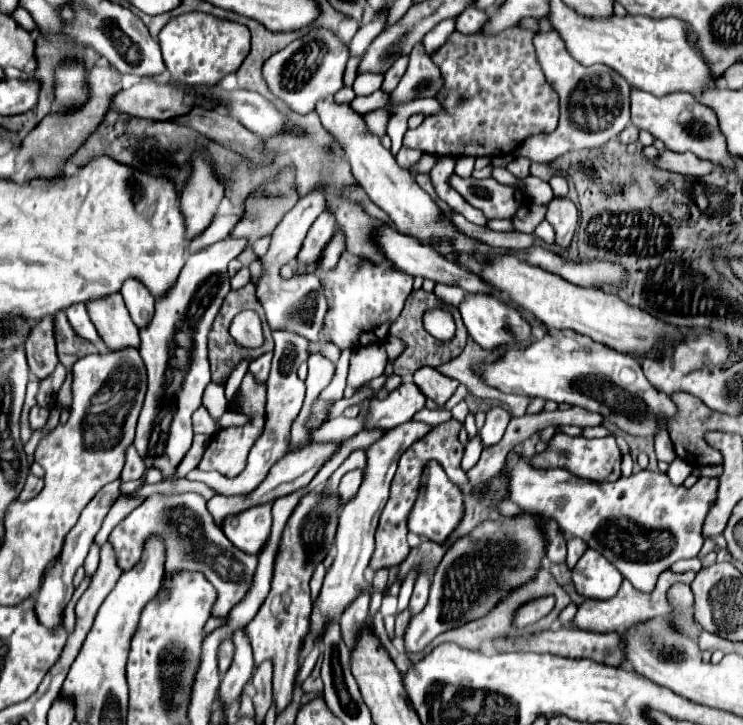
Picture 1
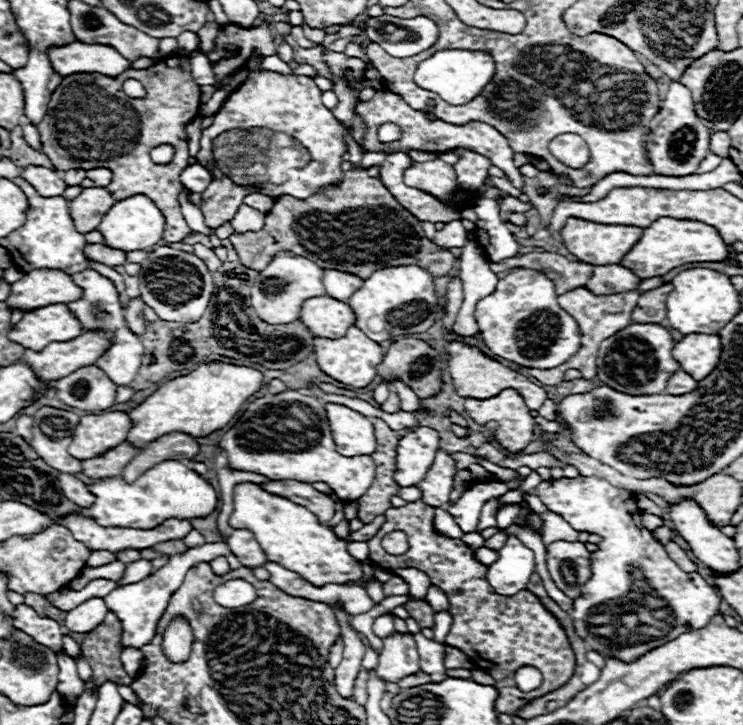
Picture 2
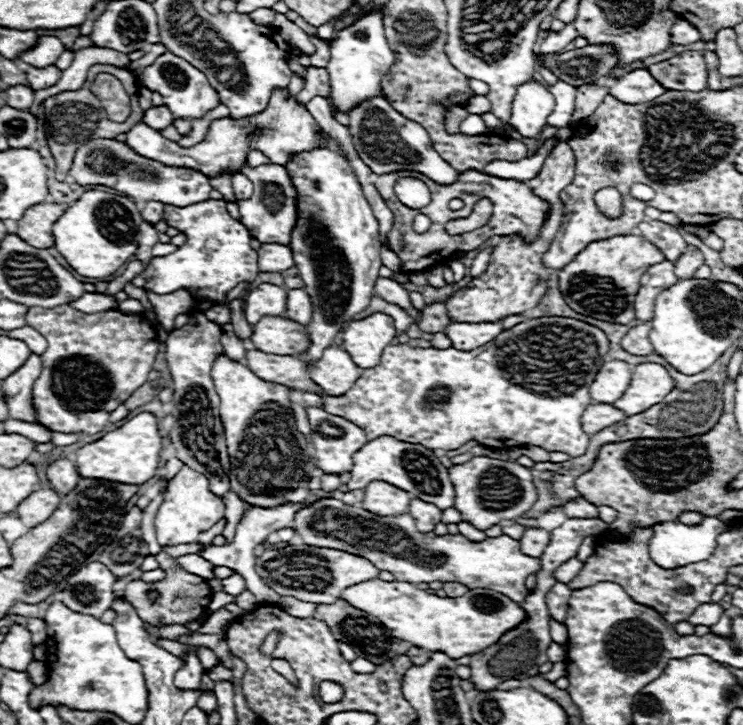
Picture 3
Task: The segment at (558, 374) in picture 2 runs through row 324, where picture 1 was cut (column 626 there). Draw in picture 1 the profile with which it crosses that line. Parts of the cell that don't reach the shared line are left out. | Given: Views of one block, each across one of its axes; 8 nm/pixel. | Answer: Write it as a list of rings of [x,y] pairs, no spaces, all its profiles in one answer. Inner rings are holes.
[[[672,570],[662,572],[662,576],[658,578],[658,584],[654,588],[654,592],[638,592],[628,580],[622,582],[618,594],[610,600],[584,600],[584,604],[578,608],[576,618],[572,620],[574,626],[588,630],[588,632],[624,632],[624,628],[636,626],[638,622],[650,620],[650,618],[658,618],[658,616],[668,616],[672,612],[672,604],[668,602],[668,590],[670,586],[682,582],[682,584],[692,584],[694,580],[694,572],[684,572],[684,574],[676,574]]]

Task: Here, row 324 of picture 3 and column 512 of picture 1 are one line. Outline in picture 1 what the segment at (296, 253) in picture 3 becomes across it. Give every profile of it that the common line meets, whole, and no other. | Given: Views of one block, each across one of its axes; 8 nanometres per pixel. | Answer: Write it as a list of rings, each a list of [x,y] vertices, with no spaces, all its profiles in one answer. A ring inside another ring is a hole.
[[[466,294],[458,310],[468,328],[468,334],[486,350],[492,350],[502,344],[514,344],[514,342],[522,344],[530,338],[530,324],[522,316],[522,312],[518,312],[516,308],[510,308],[494,294]]]

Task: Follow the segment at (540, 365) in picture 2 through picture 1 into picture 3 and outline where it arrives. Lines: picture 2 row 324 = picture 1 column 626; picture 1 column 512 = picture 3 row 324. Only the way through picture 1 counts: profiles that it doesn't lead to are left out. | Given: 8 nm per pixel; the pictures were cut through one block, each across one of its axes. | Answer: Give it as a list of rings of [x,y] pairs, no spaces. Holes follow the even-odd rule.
[[[452,322],[446,328],[454,348],[474,350],[492,342],[502,332],[502,322]]]

